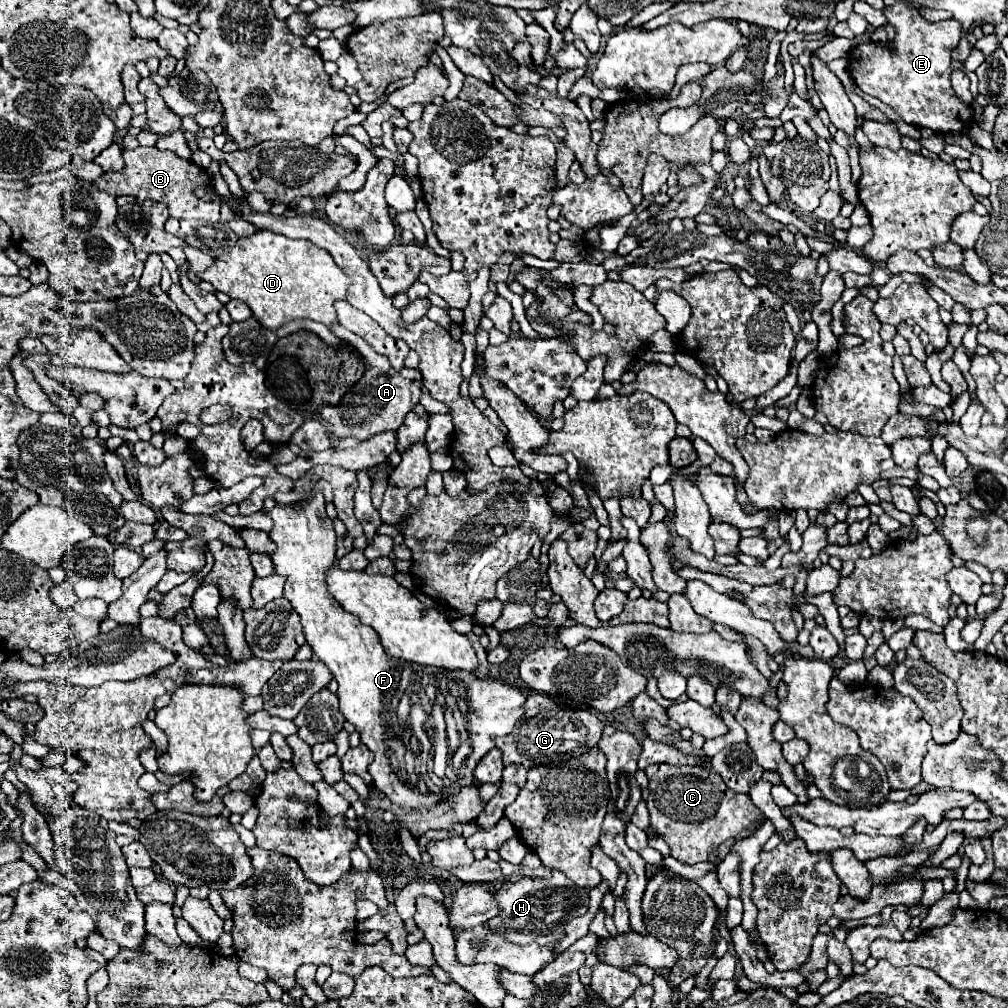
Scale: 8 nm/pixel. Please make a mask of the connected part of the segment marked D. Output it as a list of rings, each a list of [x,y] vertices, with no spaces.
[[[269,230],[239,238],[231,252],[217,258],[199,278],[211,282],[219,292],[243,300],[251,308],[255,320],[269,330],[279,330],[289,320],[297,318],[311,318],[327,326],[337,324],[333,304],[345,298],[351,282],[343,270],[335,266],[327,250],[309,240],[283,238],[283,234],[271,234]]]

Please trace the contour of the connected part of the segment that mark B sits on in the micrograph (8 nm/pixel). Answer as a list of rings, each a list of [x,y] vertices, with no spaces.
[[[139,146],[135,150],[123,150],[123,158],[125,158],[125,168],[121,172],[103,174],[99,180],[95,180],[97,190],[103,190],[113,196],[127,194],[127,196],[135,196],[137,200],[163,202],[173,218],[195,220],[199,224],[211,224],[211,226],[219,224],[219,208],[221,208],[219,196],[213,192],[211,202],[203,202],[201,198],[195,198],[195,188],[199,186],[211,188],[211,176],[205,168],[197,166],[191,160],[179,158],[169,150],[145,148],[145,146]]]

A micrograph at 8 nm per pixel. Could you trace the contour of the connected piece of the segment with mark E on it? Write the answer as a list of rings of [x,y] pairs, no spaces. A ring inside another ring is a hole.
[[[905,4],[883,8],[887,21],[897,27],[893,42],[893,56],[889,46],[877,46],[872,41],[856,46],[850,53],[850,73],[855,84],[881,102],[889,104],[897,116],[919,128],[931,128],[933,132],[963,132],[973,120],[973,110],[963,104],[951,88],[951,50],[959,44],[961,28],[953,18],[941,22],[927,22],[919,10]]]

